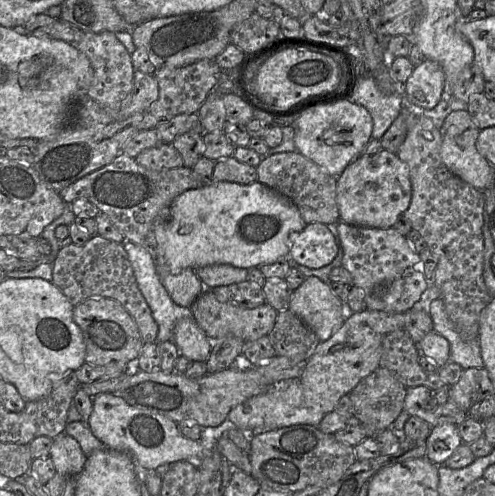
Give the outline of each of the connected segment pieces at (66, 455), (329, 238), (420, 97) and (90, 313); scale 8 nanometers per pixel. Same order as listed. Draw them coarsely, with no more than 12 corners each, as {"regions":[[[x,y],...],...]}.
{"regions":[[[65,433],[53,439],[49,456],[56,473],[76,477],[87,458]],[[323,223],[289,235],[288,256],[318,269],[337,253]],[[426,59],[404,84],[408,101],[433,109],[442,99],[445,74]],[[88,298],[73,320],[85,363],[136,362],[143,341],[116,300]]]}

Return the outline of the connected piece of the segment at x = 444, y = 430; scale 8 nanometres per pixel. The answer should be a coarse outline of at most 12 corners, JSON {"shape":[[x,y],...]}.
{"shape":[[456,425],[431,428],[426,458],[443,465],[463,443]]}

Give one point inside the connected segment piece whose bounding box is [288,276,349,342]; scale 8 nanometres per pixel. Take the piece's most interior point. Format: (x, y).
(313, 302)

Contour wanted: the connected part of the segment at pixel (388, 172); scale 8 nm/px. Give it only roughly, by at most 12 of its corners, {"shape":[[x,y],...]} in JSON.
{"shape":[[387,150],[337,177],[340,221],[393,228],[410,206],[409,168]]}

